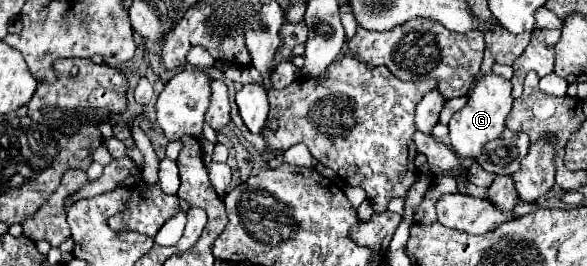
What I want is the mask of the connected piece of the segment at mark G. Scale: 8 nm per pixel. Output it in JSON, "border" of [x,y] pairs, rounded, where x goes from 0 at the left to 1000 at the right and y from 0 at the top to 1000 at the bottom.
{"border":[[[831,278],[825,286],[821,301],[814,301],[811,331],[804,338],[801,368],[797,368],[797,391],[777,421],[763,466],[767,481],[767,534],[770,534],[770,556],[773,571],[784,586],[784,594],[804,594],[811,602],[811,586],[818,586],[818,571],[825,564],[825,549],[845,519],[852,519],[852,504],[859,496],[862,466],[862,436],[869,429],[872,414],[872,316],[845,278]]]}

